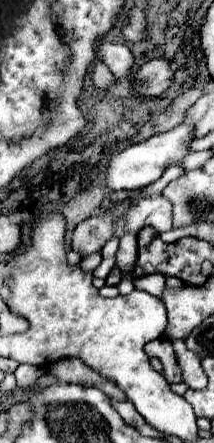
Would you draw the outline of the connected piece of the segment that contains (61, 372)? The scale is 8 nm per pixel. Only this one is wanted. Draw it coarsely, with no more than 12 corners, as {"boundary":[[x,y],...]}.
{"boundary":[[76,357],[60,359],[52,375],[64,383],[96,387],[110,399],[124,393]]}

